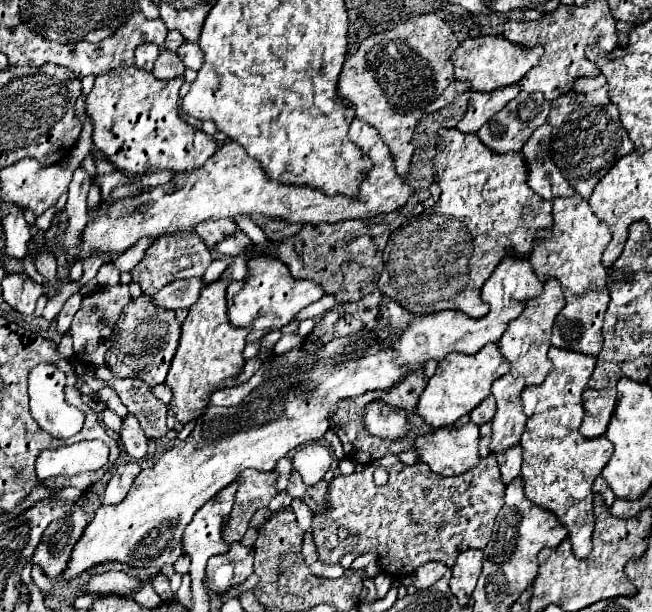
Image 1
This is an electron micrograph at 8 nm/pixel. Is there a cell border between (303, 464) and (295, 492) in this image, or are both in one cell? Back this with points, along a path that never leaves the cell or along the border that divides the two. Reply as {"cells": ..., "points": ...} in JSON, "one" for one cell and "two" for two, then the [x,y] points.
{"cells":"two","points":[[293,471],[298,472],[298,474],[300,474],[300,476],[302,477],[303,483],[308,486]]}

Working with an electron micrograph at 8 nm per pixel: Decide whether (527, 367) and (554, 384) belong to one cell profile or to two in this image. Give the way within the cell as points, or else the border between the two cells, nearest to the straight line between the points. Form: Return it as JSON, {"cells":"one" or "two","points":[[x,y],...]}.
{"cells":"two","points":[[524,430],[527,416],[522,410],[521,395],[528,386],[542,384],[545,377],[551,373],[553,366],[548,358],[548,352],[551,347]]}

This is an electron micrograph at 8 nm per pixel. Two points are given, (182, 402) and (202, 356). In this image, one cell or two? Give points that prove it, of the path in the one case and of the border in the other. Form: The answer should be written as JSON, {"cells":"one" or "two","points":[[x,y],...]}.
{"cells":"one","points":[[185,384]]}

